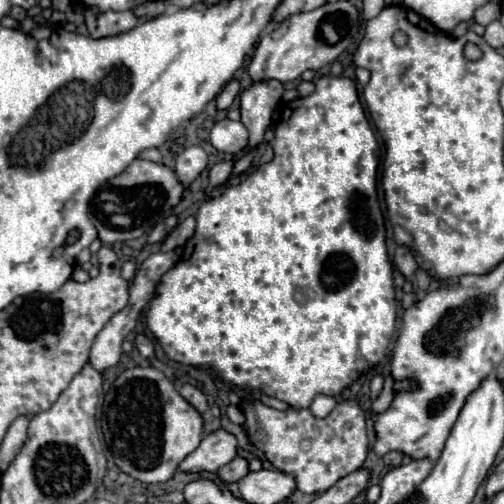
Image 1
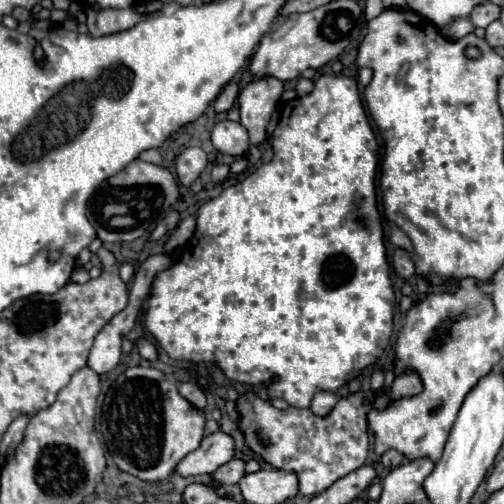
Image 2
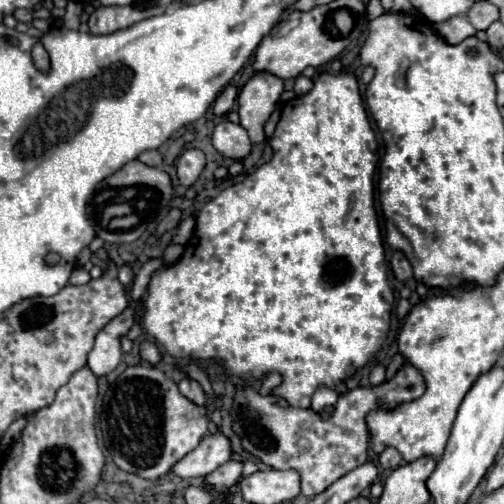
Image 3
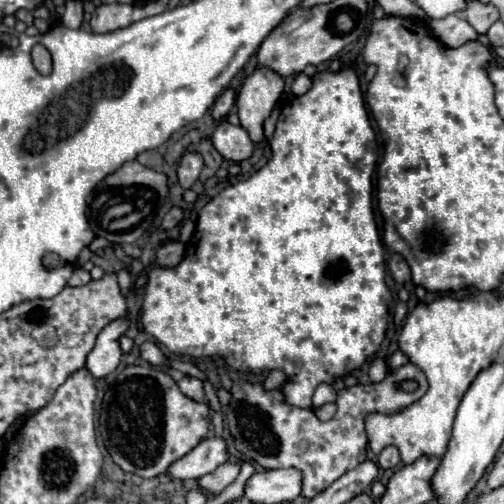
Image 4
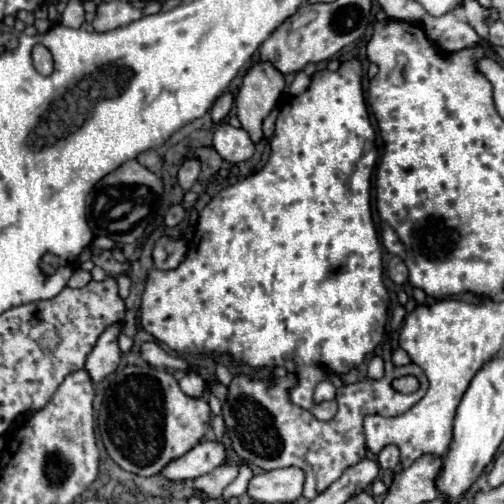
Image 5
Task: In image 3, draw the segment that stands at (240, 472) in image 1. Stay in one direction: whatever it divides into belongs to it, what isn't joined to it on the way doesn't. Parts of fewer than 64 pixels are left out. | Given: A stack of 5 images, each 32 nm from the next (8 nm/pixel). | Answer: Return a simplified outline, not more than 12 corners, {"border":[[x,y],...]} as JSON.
{"border":[[222,464],[204,478],[212,490],[238,482],[242,464]]}

